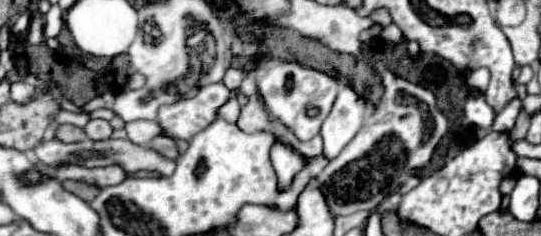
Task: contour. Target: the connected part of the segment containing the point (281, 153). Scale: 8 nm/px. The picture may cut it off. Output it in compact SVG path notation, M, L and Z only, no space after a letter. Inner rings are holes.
M276 137L276 143L270 149L270 161L278 177L278 189L288 189L292 185L292 177L304 169L308 159L296 151L290 149L290 143L282 137Z

